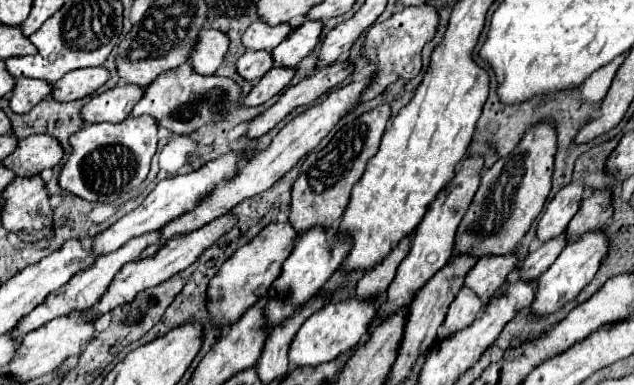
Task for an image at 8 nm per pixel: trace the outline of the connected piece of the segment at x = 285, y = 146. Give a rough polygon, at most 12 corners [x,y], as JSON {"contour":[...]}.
{"contour":[[372,76],[330,90],[296,114],[222,192],[170,236],[214,220],[268,190],[360,106]]}

